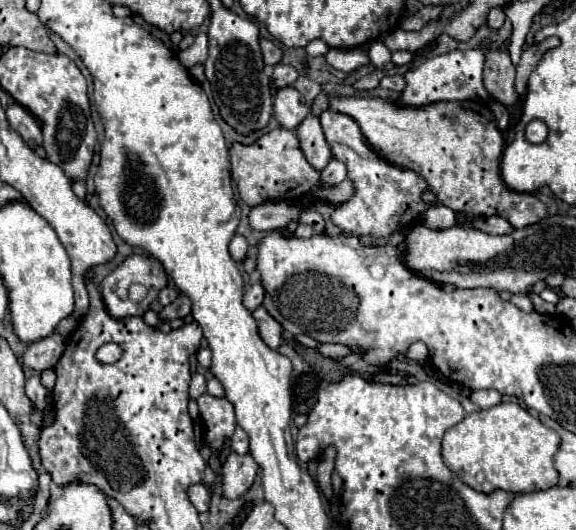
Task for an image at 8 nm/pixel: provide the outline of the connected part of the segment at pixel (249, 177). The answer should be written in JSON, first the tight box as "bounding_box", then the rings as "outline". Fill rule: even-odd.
{"bounding_box":[229,128,355,206],"outline":[[[277,128],[277,130],[261,136],[251,146],[233,144],[229,154],[231,154],[231,178],[233,178],[235,186],[239,180],[239,198],[249,206],[259,206],[267,200],[293,202],[293,200],[303,198],[307,194],[313,194],[313,196],[321,198],[323,202],[343,204],[355,194],[355,186],[351,180],[343,180],[341,184],[335,184],[335,186],[321,184],[321,188],[317,188],[319,180],[321,180],[321,172],[315,170],[307,162],[307,158],[301,152],[297,134],[293,130]],[[313,188],[317,188],[317,190],[313,190]]]}

